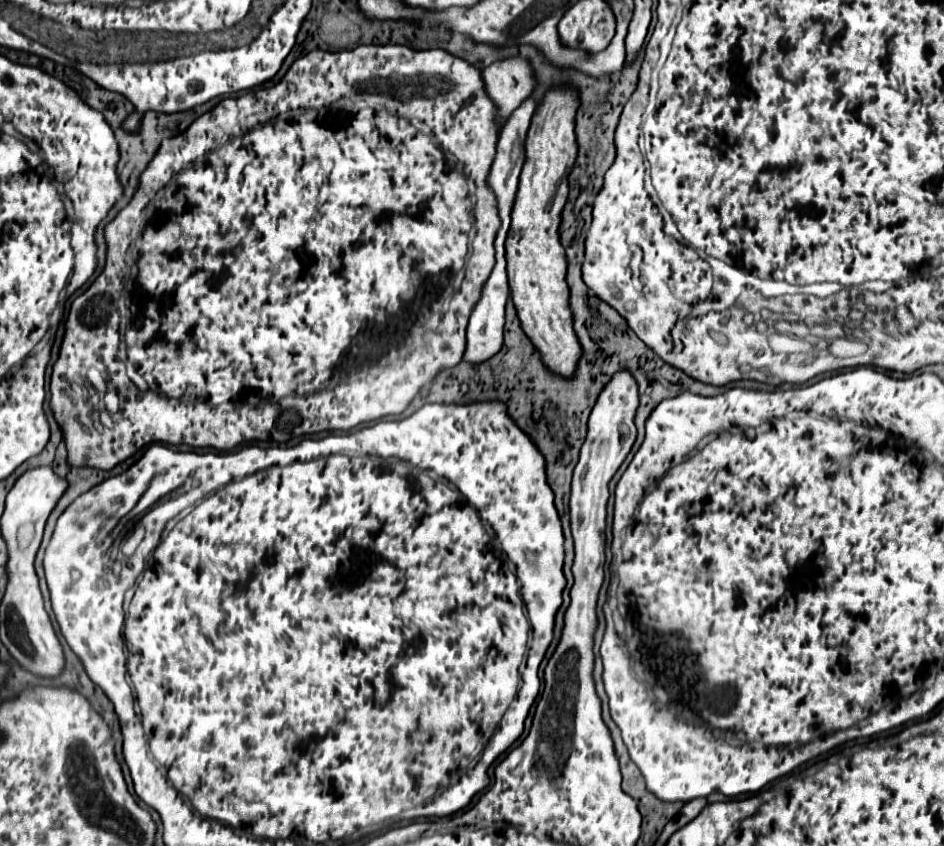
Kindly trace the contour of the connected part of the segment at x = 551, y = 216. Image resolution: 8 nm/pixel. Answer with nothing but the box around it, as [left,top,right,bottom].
[505,89,581,377]

